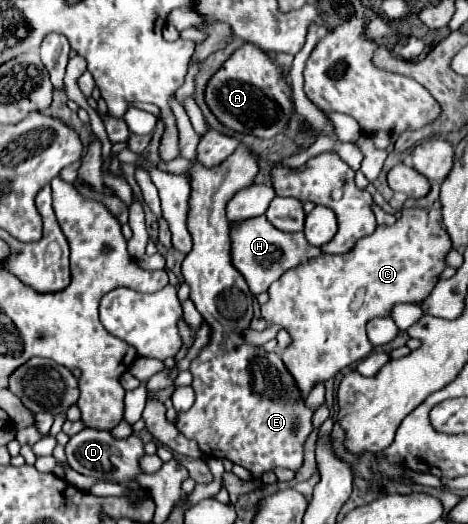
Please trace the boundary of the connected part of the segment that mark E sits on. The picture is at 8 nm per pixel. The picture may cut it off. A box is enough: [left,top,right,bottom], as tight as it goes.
[156,145,313,481]

